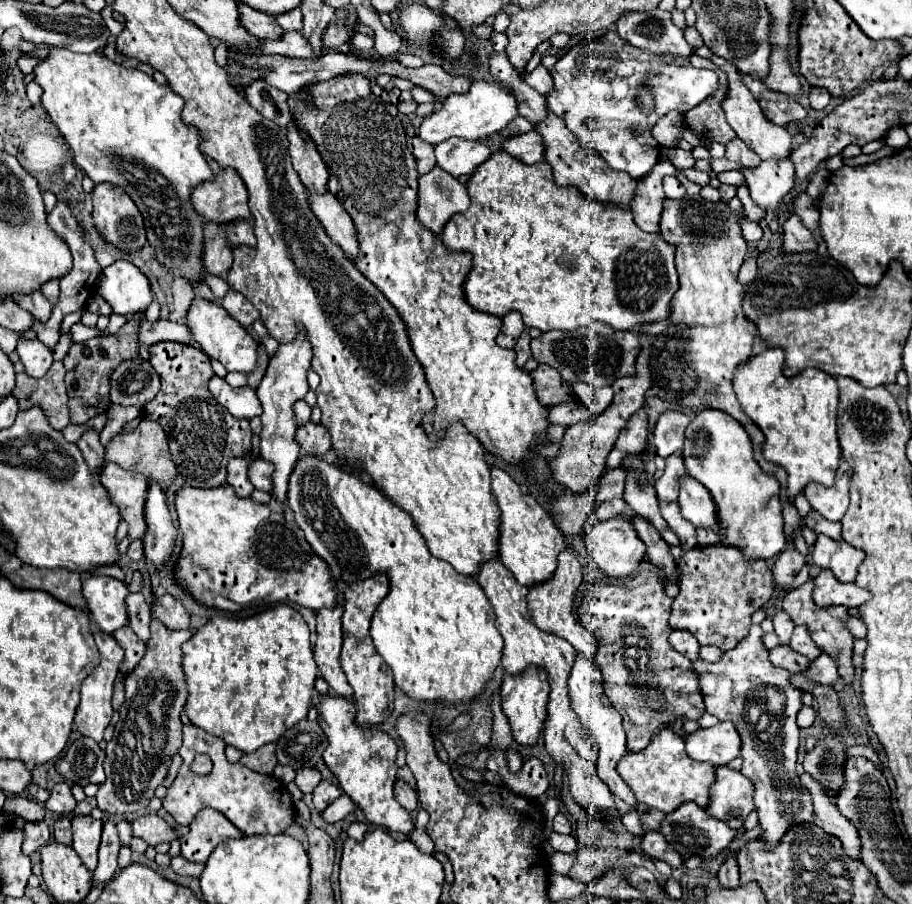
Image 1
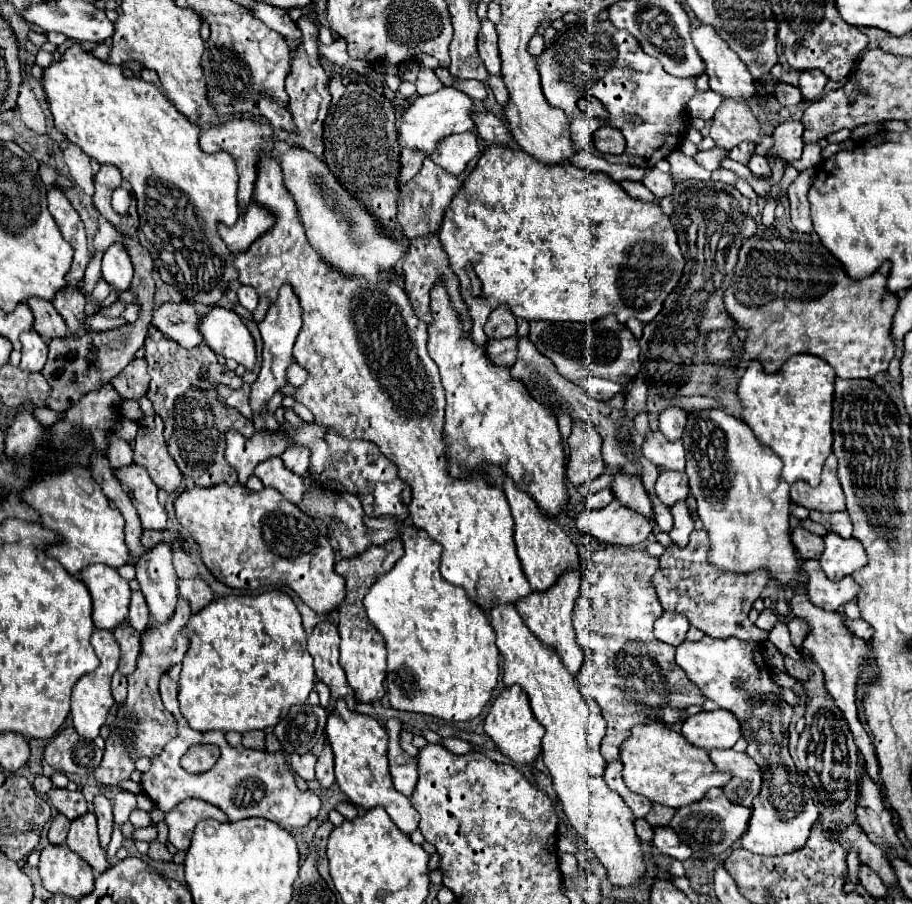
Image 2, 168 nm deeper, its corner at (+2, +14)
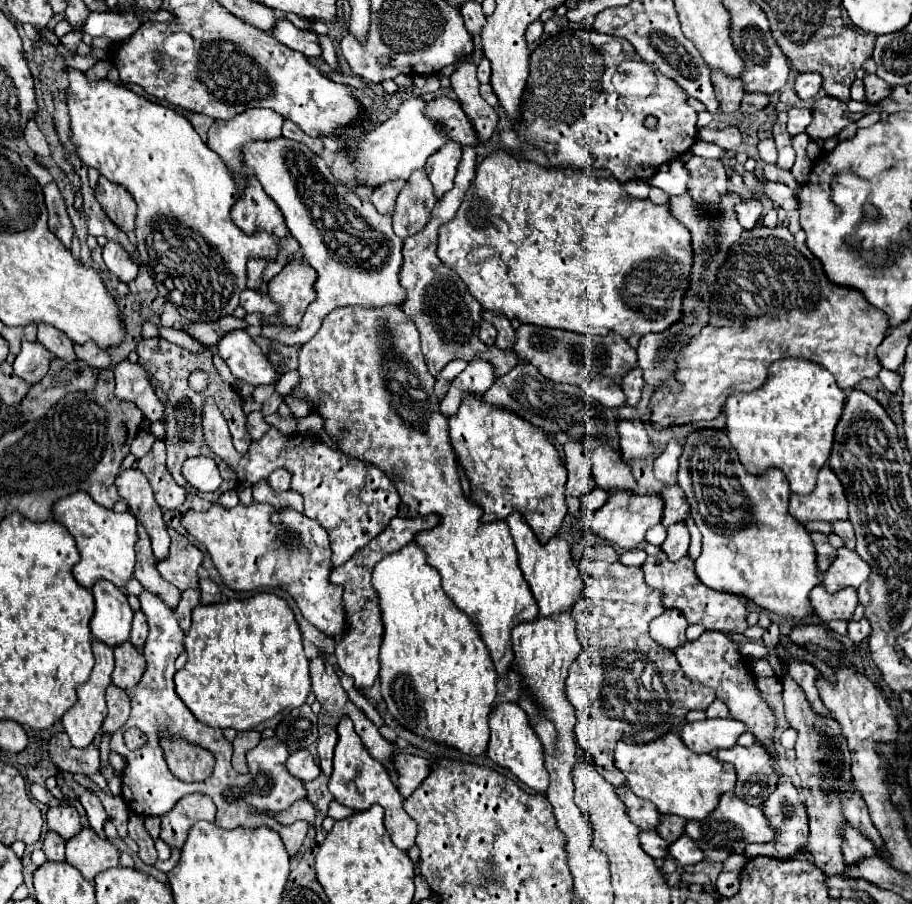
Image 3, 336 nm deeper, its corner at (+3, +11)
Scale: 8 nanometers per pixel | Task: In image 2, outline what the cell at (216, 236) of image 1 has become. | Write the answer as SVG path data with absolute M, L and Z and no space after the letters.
M251 201L245 215L241 215L233 227L219 223L217 229L219 229L219 237L229 247L229 251L239 253L249 249L249 245L261 233L265 233L265 229L269 229L269 225L273 225L273 215L267 209L261 209L255 201Z

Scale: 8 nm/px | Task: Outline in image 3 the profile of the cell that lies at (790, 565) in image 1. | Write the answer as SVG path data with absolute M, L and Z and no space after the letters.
M812 532L810 536L812 536L812 542L814 542L816 552L818 552L818 570L820 570L820 574L824 574L836 558L836 548L832 548L828 544L828 538L820 532Z

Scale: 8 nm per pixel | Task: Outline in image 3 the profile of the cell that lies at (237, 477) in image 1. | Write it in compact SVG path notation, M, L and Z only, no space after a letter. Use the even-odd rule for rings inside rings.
M206 398L202 406L202 430L204 430L208 448L236 470L242 486L250 488L258 480L266 480L268 474L276 470L276 462L278 462L278 468L286 468L292 474L290 490L304 496L304 516L318 520L322 528L330 534L332 566L344 564L344 560L354 556L358 548L364 548L364 544L376 538L394 516L406 514L406 508L398 496L398 490L394 482L386 476L386 472L382 472L374 464L366 464L364 460L358 460L348 454L342 454L340 450L328 448L316 436L294 434L292 438L292 436L282 436L276 428L270 428L264 438L252 442L252 448L248 454L240 456L236 448L232 446L228 424L212 398ZM342 460L350 460L352 464L346 466ZM342 468L348 468L352 472L352 478L342 478L340 476ZM384 496L386 496L386 508L376 508L382 504Z

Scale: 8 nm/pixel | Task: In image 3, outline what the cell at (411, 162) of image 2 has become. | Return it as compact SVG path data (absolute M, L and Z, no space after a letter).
M392 180L388 184L382 184L380 188L376 188L376 192L372 192L370 196L370 202L374 204L374 208L380 212L380 214L392 214L394 212L394 202L396 202L396 196L400 192L400 188L404 188L406 182L398 182L398 180Z

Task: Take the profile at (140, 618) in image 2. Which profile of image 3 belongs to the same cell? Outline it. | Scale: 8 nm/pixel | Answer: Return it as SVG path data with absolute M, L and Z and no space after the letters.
M142 612L134 614L134 622L132 622L132 634L130 634L130 642L140 650L146 642L148 636L148 624L146 624L146 616Z

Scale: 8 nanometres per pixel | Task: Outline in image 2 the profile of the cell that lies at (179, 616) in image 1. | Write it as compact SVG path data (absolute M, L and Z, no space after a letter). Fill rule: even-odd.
M195 577L195 579L179 579L179 597L189 601L191 613L197 613L213 599L213 593L205 581ZM197 601L199 601L199 609L197 609Z

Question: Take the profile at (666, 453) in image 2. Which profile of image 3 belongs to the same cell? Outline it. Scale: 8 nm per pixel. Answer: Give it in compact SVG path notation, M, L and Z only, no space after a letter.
M620 420L618 438L624 460L646 458L652 452L652 444L648 442L648 434L642 420Z

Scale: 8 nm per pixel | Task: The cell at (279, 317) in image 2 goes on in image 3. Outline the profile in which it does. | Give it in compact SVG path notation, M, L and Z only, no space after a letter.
M290 258L288 264L282 268L282 272L270 280L268 296L280 304L280 316L284 318L286 326L300 324L308 304L316 300L314 282L316 282L316 270L304 258Z

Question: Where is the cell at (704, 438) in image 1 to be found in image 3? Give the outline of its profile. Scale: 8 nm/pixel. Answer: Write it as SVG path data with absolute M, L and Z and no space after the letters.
M696 430L688 436L680 456L678 484L692 506L692 518L702 534L702 554L694 562L696 576L702 584L718 592L746 596L746 600L758 608L782 618L804 620L814 614L808 596L810 590L822 582L816 566L816 550L806 528L790 516L789 483L780 470L772 468L764 476L750 476L730 446L726 430Z

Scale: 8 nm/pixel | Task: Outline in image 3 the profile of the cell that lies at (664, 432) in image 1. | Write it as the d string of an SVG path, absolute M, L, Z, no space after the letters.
M676 440L668 444L668 448L662 452L662 456L654 462L654 476L664 482L666 486L674 486L677 483L677 474L679 470L679 461L682 454L682 448Z

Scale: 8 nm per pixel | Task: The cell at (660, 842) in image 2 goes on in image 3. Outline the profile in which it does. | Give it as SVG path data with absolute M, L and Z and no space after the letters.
M682 836L680 840L676 840L676 844L672 844L668 852L670 852L670 856L672 856L678 864L682 864L682 866L698 864L700 860L704 860L702 850L700 850L700 848L694 844L694 840L688 838L688 836Z

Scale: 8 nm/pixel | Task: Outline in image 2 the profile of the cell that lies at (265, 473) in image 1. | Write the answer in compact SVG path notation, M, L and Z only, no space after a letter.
M269 457L269 459L261 461L255 467L255 475L263 481L265 487L277 489L287 501L291 501L295 505L301 501L305 483L297 473L293 473L285 467L281 457Z

